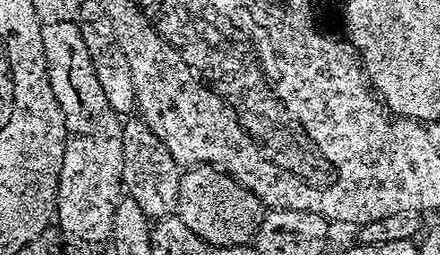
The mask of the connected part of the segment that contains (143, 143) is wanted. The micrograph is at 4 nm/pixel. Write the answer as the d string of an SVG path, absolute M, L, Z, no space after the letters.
M132 117L124 123L124 178L127 194L138 201L149 220L159 221L177 214L180 205L181 164L170 153L158 133L143 118Z

